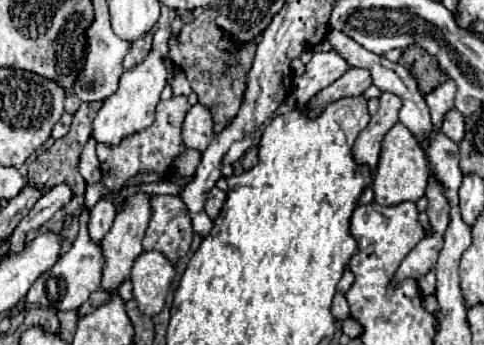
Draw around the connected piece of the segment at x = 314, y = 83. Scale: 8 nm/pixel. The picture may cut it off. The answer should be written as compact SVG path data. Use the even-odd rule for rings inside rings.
M335 51L313 53L311 61L305 63L303 75L293 77L293 93L297 97L297 103L305 105L313 95L337 81L347 69L349 65Z

